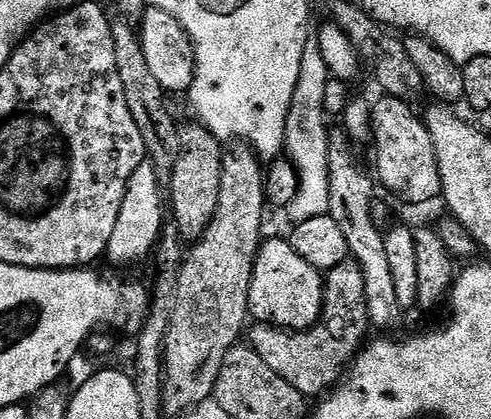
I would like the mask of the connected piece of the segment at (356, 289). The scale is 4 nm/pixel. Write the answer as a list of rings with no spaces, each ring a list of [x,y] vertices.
[[[348,261],[326,272],[323,288],[323,314],[314,327],[288,329],[260,322],[252,326],[249,345],[289,385],[308,397],[330,392],[346,376],[355,356],[363,350],[363,334],[369,328],[366,281],[358,263]]]

